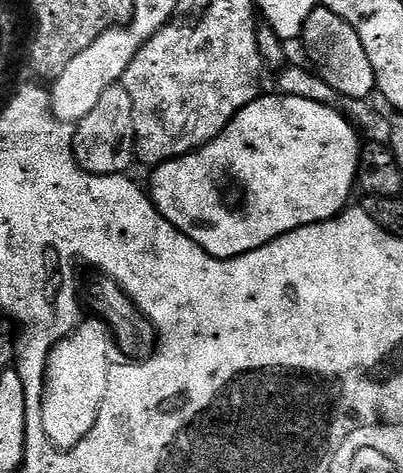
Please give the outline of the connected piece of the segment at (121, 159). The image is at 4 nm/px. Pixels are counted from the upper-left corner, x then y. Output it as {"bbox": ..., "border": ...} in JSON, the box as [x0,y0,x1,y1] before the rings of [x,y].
{"bbox":[73,84,135,176],"border":[[[112,84],[103,90],[103,98],[76,125],[73,134],[73,153],[77,165],[90,176],[119,176],[128,173],[129,167],[135,164],[135,114],[131,106],[131,94],[120,84]]]}

